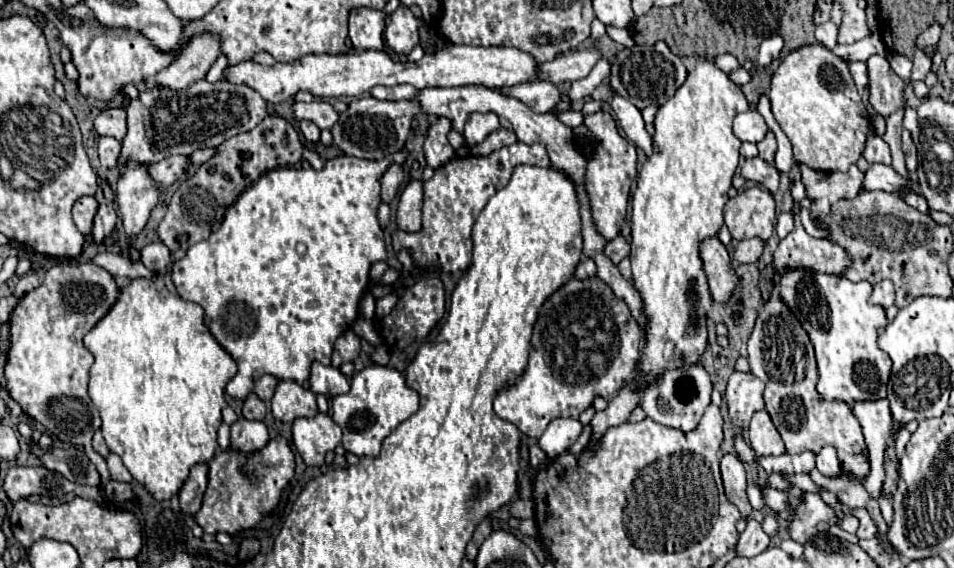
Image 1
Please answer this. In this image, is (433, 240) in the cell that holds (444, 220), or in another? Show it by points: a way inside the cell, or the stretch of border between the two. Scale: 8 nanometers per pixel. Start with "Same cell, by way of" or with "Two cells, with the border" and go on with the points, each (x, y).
Same cell, by way of (435, 239)

